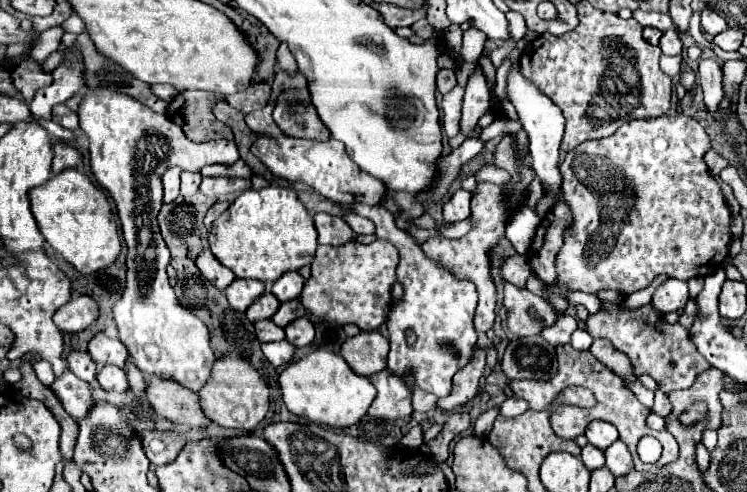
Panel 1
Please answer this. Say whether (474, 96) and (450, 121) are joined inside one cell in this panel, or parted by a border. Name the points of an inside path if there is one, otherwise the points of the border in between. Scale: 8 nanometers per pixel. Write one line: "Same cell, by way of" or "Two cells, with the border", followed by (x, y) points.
Two cells, with the border (460, 131), (459, 122), (462, 114), (464, 87)

